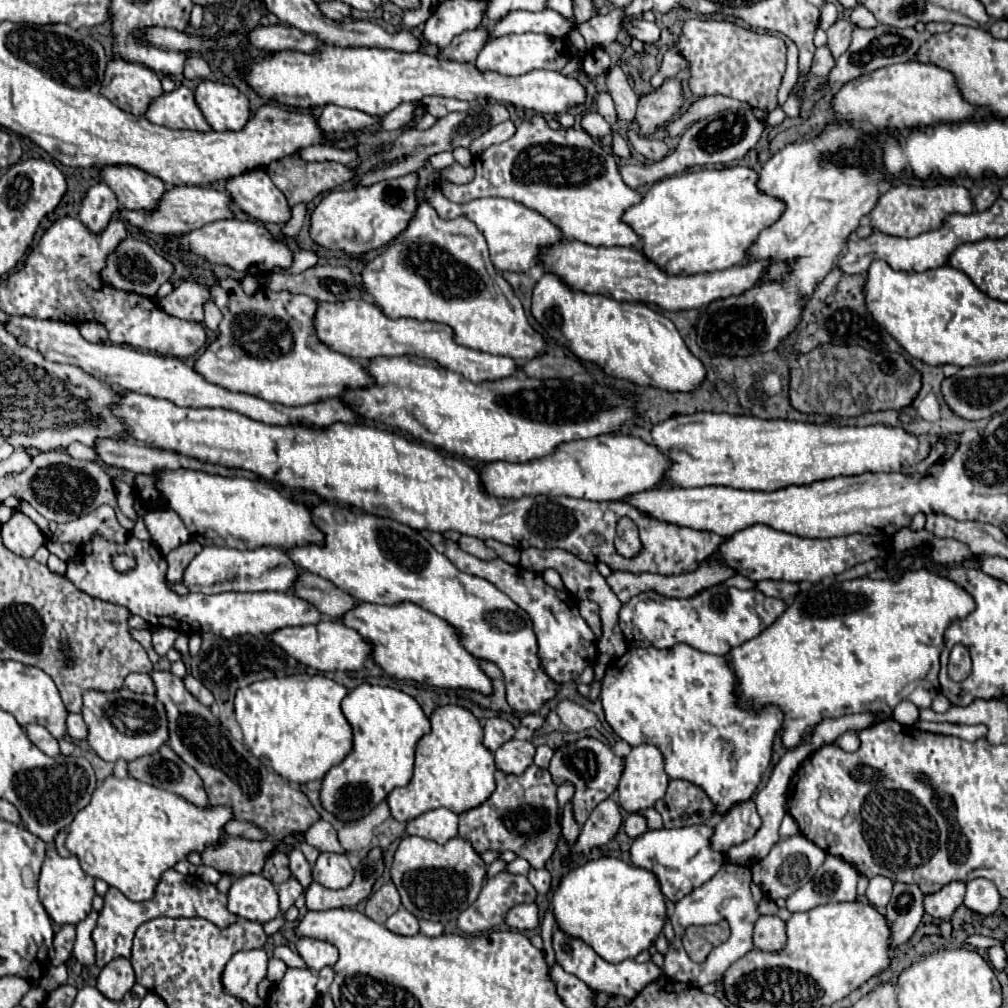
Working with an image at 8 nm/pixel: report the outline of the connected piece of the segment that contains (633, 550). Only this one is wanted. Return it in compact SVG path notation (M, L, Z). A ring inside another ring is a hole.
M623 518L617 526L615 548L625 558L633 558L641 552L641 540L639 540L639 534L637 534L637 526L629 518Z

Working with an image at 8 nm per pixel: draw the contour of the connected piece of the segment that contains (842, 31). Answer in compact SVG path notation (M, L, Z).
M837 20L829 30L827 30L827 46L831 48L833 56L839 58L851 44L851 34L853 34L855 24L849 20Z

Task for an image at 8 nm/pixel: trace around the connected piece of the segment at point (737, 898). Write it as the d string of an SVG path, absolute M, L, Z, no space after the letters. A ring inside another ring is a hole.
M725 862L721 866L721 870L707 884L693 890L691 894L687 894L683 900L679 900L675 904L675 912L671 914L671 924L673 924L673 930L675 930L675 938L673 938L673 942L669 942L669 950L665 954L665 964L663 964L663 970L671 980L685 982L685 984L689 982L691 986L703 986L703 984L719 982L723 972L733 962L737 962L749 950L753 950L751 934L753 934L753 924L759 918L759 912L757 912L757 906L751 898L749 882L751 882L751 870L747 870L745 866L735 866L731 862ZM719 920L729 922L729 926L731 926L729 940L719 944L715 950L711 950L711 954L707 956L705 962L701 962L701 964L693 962L681 946L681 936L683 936L685 928L689 924L709 924L709 922L719 922Z

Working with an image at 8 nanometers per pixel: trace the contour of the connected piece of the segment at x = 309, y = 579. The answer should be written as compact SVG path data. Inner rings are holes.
M307 570L299 572L299 580L297 580L293 592L299 598L315 604L321 610L321 614L331 620L341 620L349 610L353 610L357 606L357 600L353 596L339 590L333 582L317 576L317 574L311 574Z

